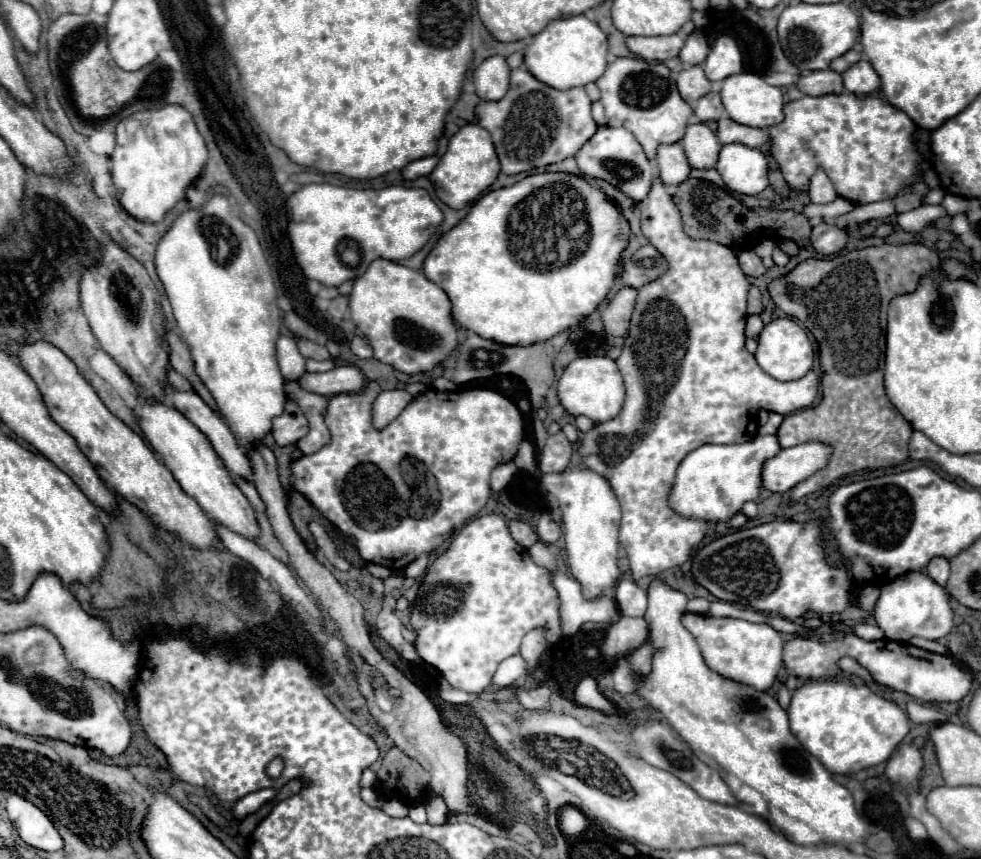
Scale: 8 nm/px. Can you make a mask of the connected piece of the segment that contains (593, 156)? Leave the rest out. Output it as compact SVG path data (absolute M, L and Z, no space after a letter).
M606 125L598 127L596 135L592 135L592 139L588 139L588 143L576 153L574 159L578 163L580 175L604 179L634 201L644 201L646 195L650 193L652 181L654 181L654 169L652 169L648 157L644 155L644 149L636 141L636 137L624 127L618 127L618 129L606 127Z

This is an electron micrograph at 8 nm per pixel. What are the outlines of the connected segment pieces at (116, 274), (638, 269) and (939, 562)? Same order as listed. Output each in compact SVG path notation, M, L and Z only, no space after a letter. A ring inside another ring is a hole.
M102 241L100 257L82 273L80 299L100 347L130 375L148 399L156 399L156 383L164 383L168 367L168 349L162 341L166 321L158 303L158 291L146 269L118 243Z
M644 245L630 259L622 263L620 277L626 287L640 289L644 283L650 283L664 271L666 271L666 263L662 255L652 245Z
M942 557L932 559L932 561L928 563L928 567L926 567L926 575L928 575L932 581L936 581L938 585L944 587L946 581L948 581L948 575L950 575L950 565L948 565L948 561L942 559Z

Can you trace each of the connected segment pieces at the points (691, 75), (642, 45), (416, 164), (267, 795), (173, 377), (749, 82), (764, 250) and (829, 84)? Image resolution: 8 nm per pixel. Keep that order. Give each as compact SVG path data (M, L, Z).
M700 65L686 67L684 71L680 71L678 77L676 77L676 85L678 85L678 91L680 91L682 99L690 105L696 99L704 97L706 93L710 93L710 83L708 83L708 79L706 79Z
M676 33L668 37L626 37L626 45L634 55L652 63L676 57L684 45L684 37Z
M434 155L418 159L418 161L412 161L410 165L406 165L402 169L402 177L408 179L408 181L414 181L414 179L418 179L422 175L430 175L432 169L436 167L436 163L438 163L438 157L434 157Z
M260 789L260 791L248 793L248 795L244 795L242 799L236 801L236 805L234 805L234 809L232 809L232 815L234 815L238 821L242 821L242 819L248 817L250 813L258 811L258 809L260 809L266 801L270 801L274 795L276 795L274 789Z
M168 367L168 383L174 385L176 389L192 389L190 383L180 373L176 373L172 367Z
M738 73L738 75L730 75L728 79L724 79L720 97L722 97L722 105L728 113L728 117L740 125L768 129L784 119L784 113L782 113L784 99L782 99L780 89L768 85L762 77L758 77L754 73Z
M764 239L762 243L758 243L756 245L756 255L762 259L762 263L764 263L764 267L766 269L772 269L774 267L774 261L772 261L772 249L776 247L776 241L774 239Z
M832 69L810 71L810 73L802 75L796 81L796 87L804 95L812 95L812 97L820 97L820 95L828 95L828 93L842 93L844 91L840 73L836 73Z

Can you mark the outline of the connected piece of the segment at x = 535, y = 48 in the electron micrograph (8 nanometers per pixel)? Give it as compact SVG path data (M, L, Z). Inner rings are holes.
M584 15L554 19L544 31L534 35L532 43L524 51L524 67L542 83L552 89L568 91L572 87L584 87L600 79L606 69L608 43L602 29L588 21Z

